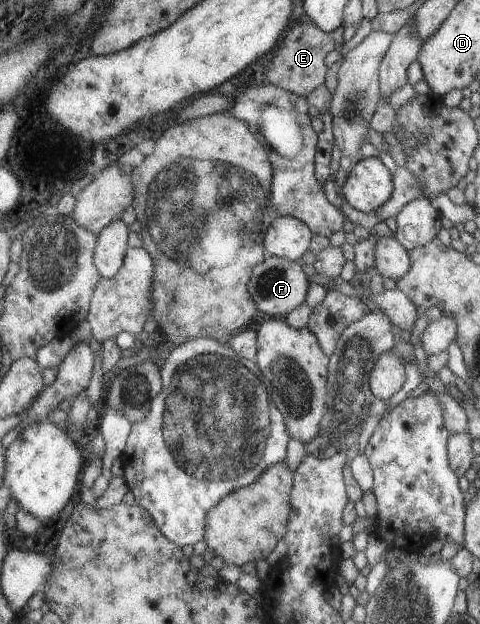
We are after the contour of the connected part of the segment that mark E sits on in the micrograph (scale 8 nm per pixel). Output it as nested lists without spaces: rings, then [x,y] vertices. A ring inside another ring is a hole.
[[[312,21],[295,22],[282,38],[277,53],[266,65],[266,79],[292,94],[305,97],[311,90],[317,88],[318,84],[324,82],[324,56],[331,50],[340,50],[342,42],[342,25],[330,32],[323,31]]]

